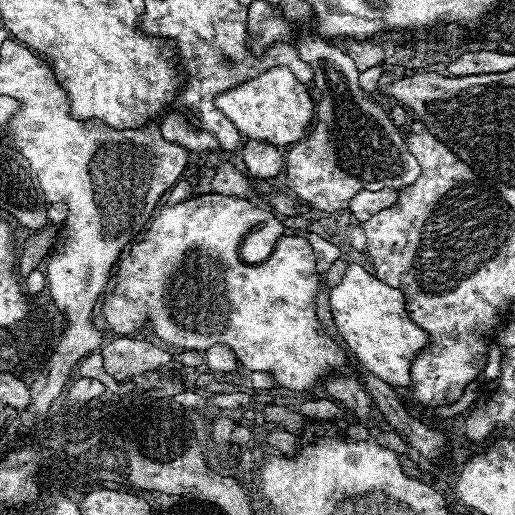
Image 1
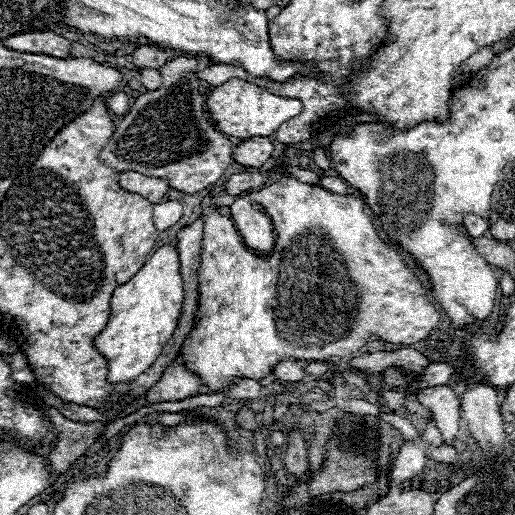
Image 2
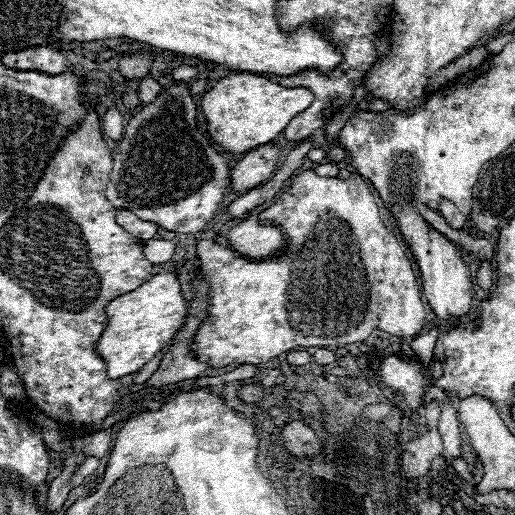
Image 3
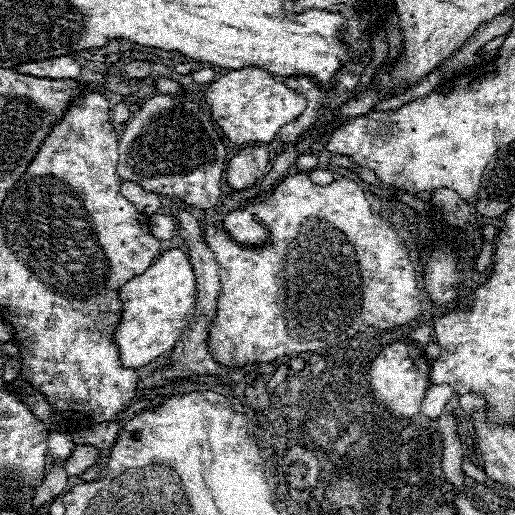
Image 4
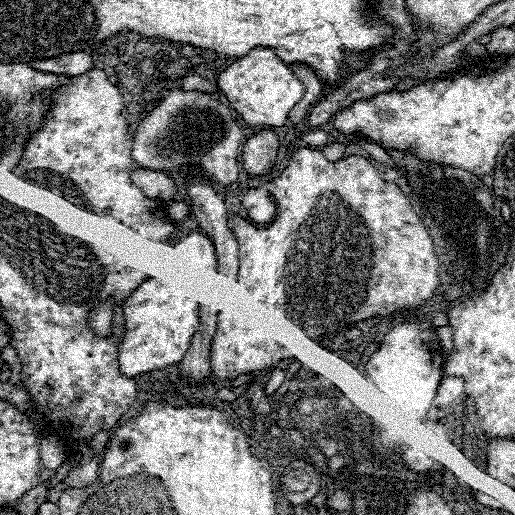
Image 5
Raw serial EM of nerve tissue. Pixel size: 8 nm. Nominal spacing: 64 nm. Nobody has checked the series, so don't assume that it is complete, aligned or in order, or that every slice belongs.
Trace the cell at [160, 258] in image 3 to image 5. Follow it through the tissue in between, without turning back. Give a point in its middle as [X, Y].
[176, 211]

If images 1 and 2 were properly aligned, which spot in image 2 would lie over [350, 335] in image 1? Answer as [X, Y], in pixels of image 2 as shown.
[159, 338]

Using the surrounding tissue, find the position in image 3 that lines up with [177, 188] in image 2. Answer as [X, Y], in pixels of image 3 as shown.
[167, 231]

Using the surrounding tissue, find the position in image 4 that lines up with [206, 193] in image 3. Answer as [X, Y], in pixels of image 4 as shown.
[208, 175]

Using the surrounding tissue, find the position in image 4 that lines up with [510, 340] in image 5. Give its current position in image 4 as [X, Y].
[497, 347]

